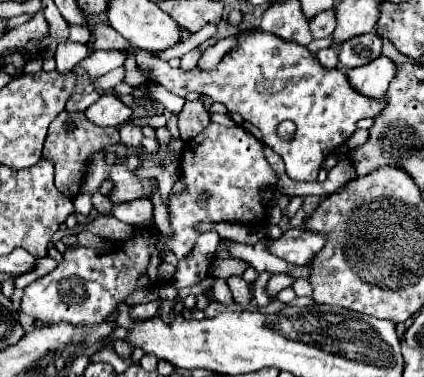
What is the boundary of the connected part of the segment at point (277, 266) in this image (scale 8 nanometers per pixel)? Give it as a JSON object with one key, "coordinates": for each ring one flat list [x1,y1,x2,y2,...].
{"coordinates":[[262,239,258,241,256,245,242,245,242,243,236,243,236,241,226,241,226,249,230,253,230,257,236,257,236,259,242,259,242,261,248,261,256,271,268,271,268,273,290,273,294,271,296,267,270,255,264,245,266,245,268,239]]}

